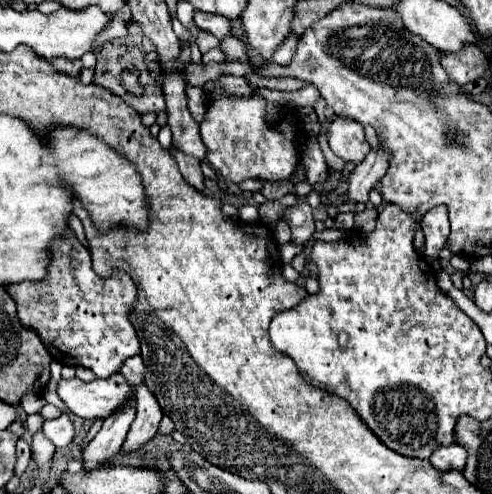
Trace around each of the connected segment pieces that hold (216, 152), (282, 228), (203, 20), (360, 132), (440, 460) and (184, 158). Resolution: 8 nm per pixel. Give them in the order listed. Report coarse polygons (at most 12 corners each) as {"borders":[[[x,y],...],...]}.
{"borders":[[[222,98],[200,124],[226,180],[290,180],[302,124],[266,100]],[[282,218],[276,224],[274,236],[278,244],[286,244],[292,240],[290,228]],[[194,12],[194,24],[218,40],[230,34],[230,20],[220,14]],[[344,116],[330,120],[336,156],[360,164],[370,152],[364,126]],[[460,444],[440,446],[430,464],[440,472],[464,470],[466,450]],[[176,150],[176,158],[184,180],[196,190],[204,188],[200,160]]]}

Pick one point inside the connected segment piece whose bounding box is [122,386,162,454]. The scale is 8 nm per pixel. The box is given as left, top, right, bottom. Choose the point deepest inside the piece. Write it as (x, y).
(148, 414)

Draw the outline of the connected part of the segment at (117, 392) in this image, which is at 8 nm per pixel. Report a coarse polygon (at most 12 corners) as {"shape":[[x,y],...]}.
{"shape":[[122,374],[60,380],[58,396],[76,416],[118,412],[132,390]]}

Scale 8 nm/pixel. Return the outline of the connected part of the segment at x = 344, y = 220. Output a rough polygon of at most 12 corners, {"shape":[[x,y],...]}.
{"shape":[[340,213],[334,219],[334,228],[351,230],[353,213]]}

